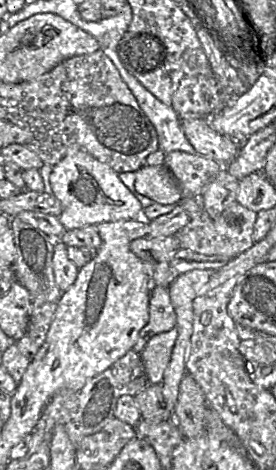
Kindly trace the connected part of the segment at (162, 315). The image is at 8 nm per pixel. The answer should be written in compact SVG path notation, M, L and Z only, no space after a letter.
M151 286L149 295L149 321L139 332L133 350L140 354L155 335L177 327L177 315L172 306L169 288Z

